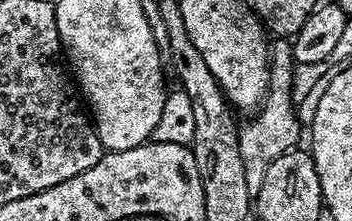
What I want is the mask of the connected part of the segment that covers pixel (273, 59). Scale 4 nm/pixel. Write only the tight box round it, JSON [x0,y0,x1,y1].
[237,38,297,198]

